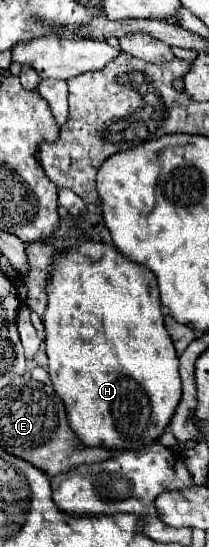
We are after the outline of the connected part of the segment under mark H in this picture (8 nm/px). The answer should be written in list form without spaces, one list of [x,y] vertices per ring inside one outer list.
[[[83,240],[55,254],[45,286],[47,310],[43,316],[49,356],[49,378],[63,398],[69,424],[87,446],[137,450],[161,436],[181,398],[179,360],[165,330],[159,286],[153,272],[125,258],[115,246]]]

